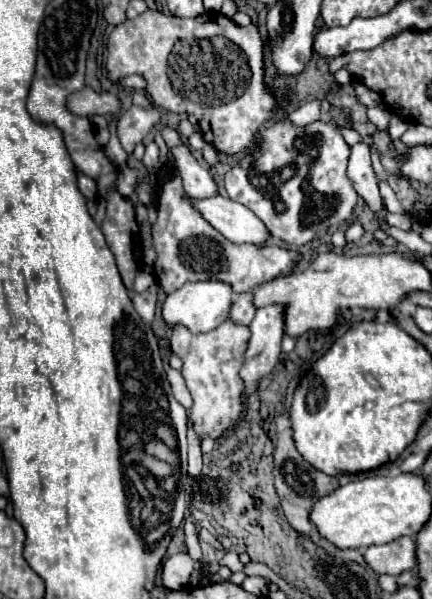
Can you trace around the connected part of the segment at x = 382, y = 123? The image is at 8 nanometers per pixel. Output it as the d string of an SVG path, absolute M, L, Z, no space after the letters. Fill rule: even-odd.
M381 104L381 106L375 106L375 108L369 108L369 120L375 124L375 128L379 130L379 132L387 132L387 128L389 128L389 120L391 120L391 110L389 110L389 106L385 106L385 104Z

